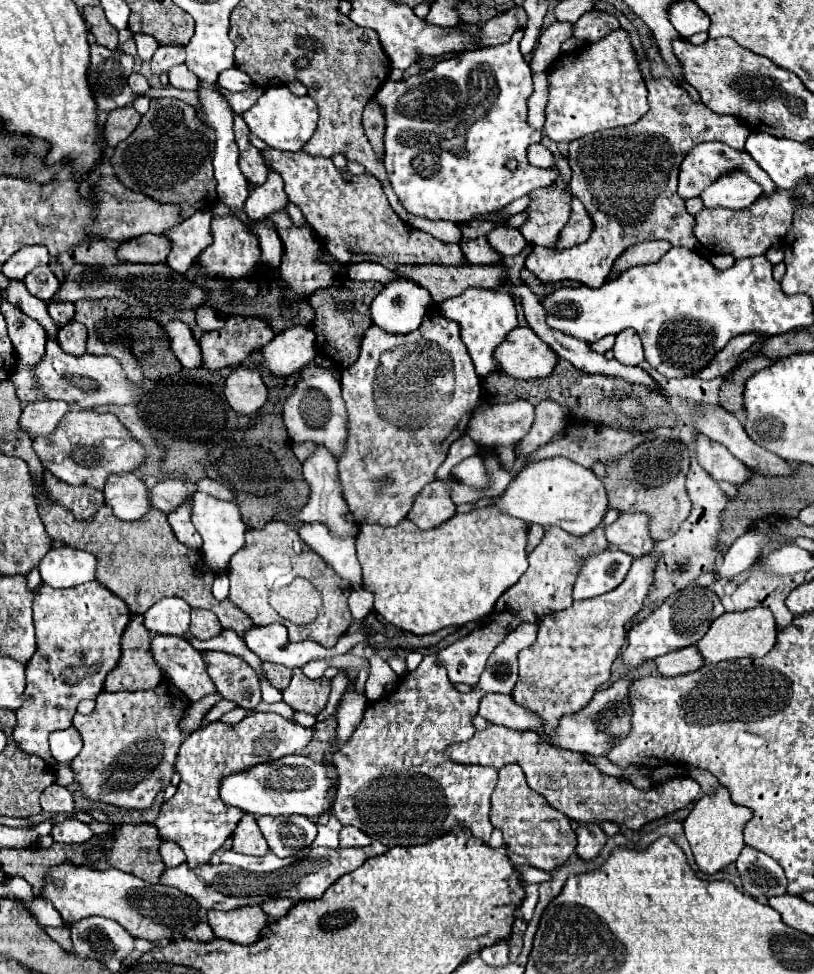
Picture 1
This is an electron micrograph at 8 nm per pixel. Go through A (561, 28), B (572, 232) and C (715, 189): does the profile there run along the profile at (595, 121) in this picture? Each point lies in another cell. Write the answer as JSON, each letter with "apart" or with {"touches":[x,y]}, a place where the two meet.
{"A":{"touches":[553,63]},"B":"apart","C":"apart"}

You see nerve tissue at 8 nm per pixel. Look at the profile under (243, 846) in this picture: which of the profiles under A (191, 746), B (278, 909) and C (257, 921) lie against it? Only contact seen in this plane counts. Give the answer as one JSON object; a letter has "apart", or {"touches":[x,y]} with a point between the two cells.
{"A":{"touches":[236,824]},"B":"apart","C":"apart"}

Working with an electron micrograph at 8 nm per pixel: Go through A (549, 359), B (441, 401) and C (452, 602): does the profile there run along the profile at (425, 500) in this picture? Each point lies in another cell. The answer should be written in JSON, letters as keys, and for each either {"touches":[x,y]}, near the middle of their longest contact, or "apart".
{"A":"apart","B":{"touches":[417,495]},"C":{"touches":[430,528]}}

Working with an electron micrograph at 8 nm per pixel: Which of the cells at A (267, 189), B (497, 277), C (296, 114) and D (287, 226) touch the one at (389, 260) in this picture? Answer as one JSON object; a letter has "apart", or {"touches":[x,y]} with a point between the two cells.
{"A":{"touches":[283,184]},"B":{"touches":[430,264]},"C":{"touches":[285,150]},"D":{"touches":[316,235]}}

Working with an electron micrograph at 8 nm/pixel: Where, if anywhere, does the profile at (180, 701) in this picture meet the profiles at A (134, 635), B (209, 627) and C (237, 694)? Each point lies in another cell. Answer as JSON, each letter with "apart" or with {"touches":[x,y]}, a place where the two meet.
{"A":{"touches":[135,689]},"B":"apart","C":"apart"}

